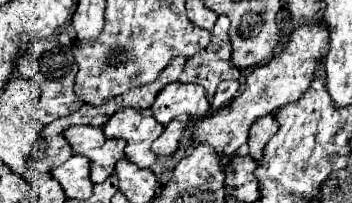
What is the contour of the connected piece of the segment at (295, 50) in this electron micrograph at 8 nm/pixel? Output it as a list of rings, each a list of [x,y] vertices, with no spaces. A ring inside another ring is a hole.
[[[324,20],[312,24],[300,24],[298,28],[292,30],[288,42],[284,42],[284,48],[276,52],[268,64],[262,64],[250,72],[244,88],[228,106],[216,110],[214,114],[194,124],[190,140],[212,146],[216,154],[220,154],[222,158],[232,158],[236,150],[248,140],[250,124],[256,118],[298,100],[308,90],[308,84],[314,78],[314,72],[322,64],[326,54],[328,54],[328,24]]]

